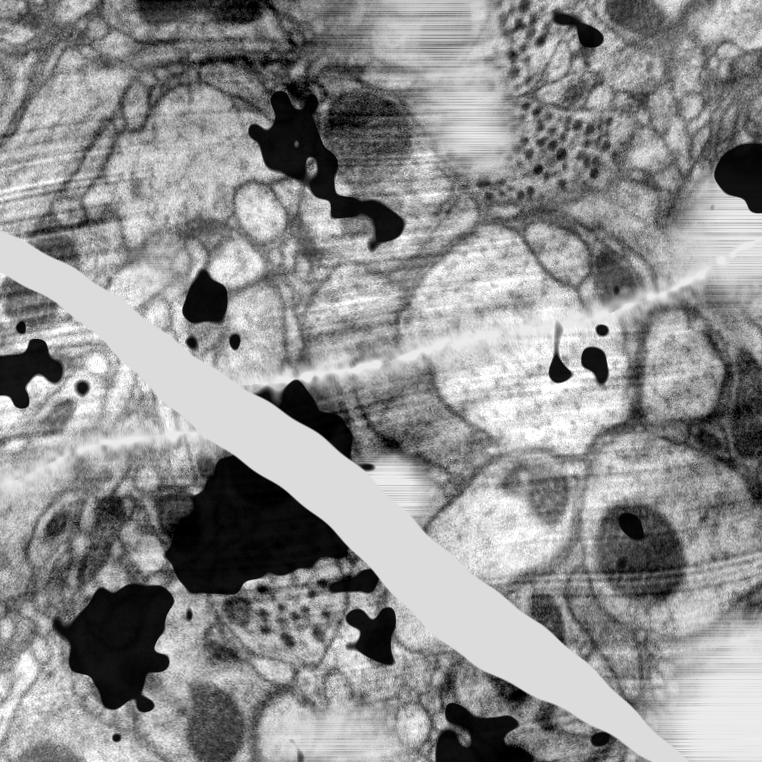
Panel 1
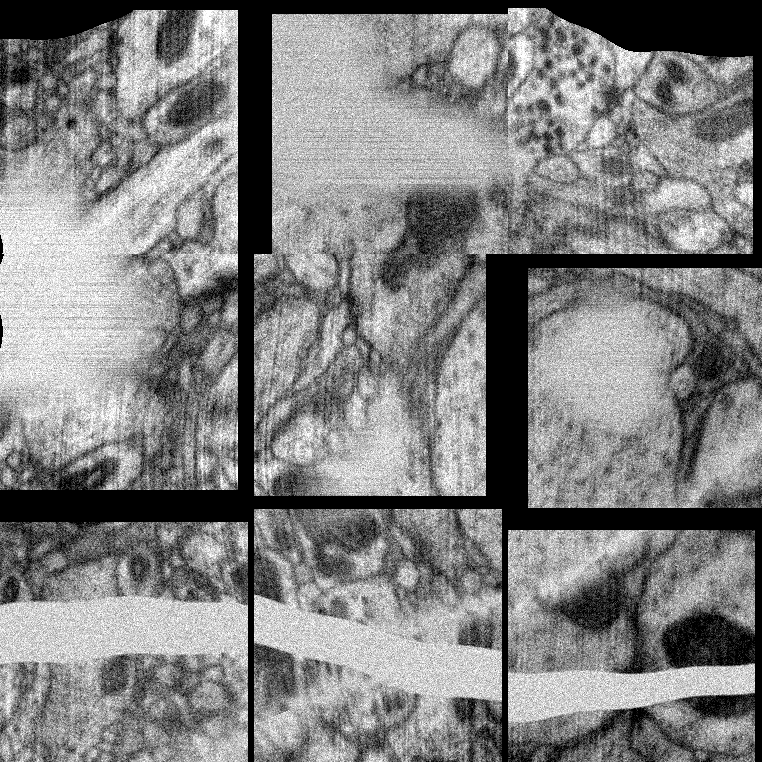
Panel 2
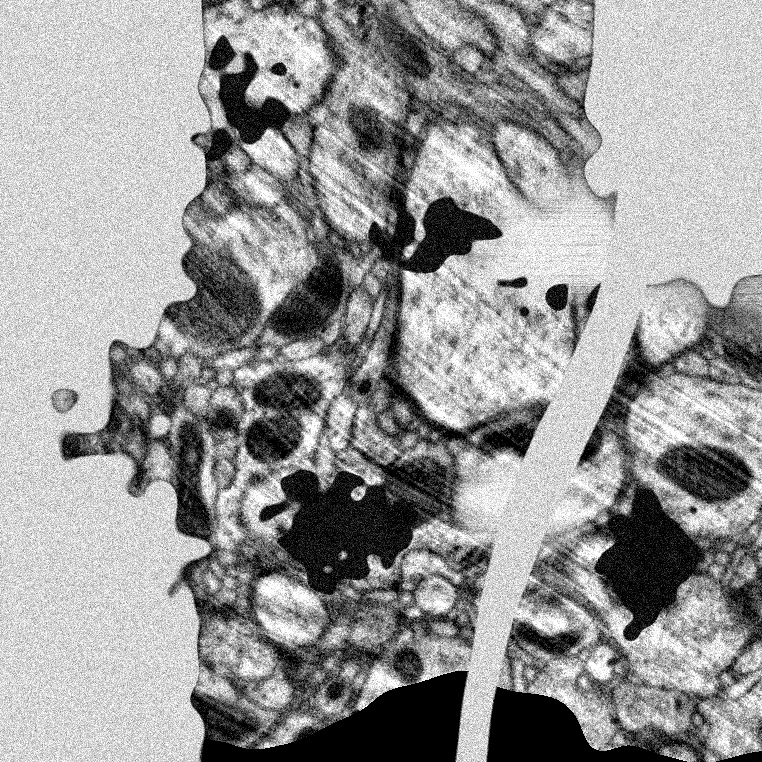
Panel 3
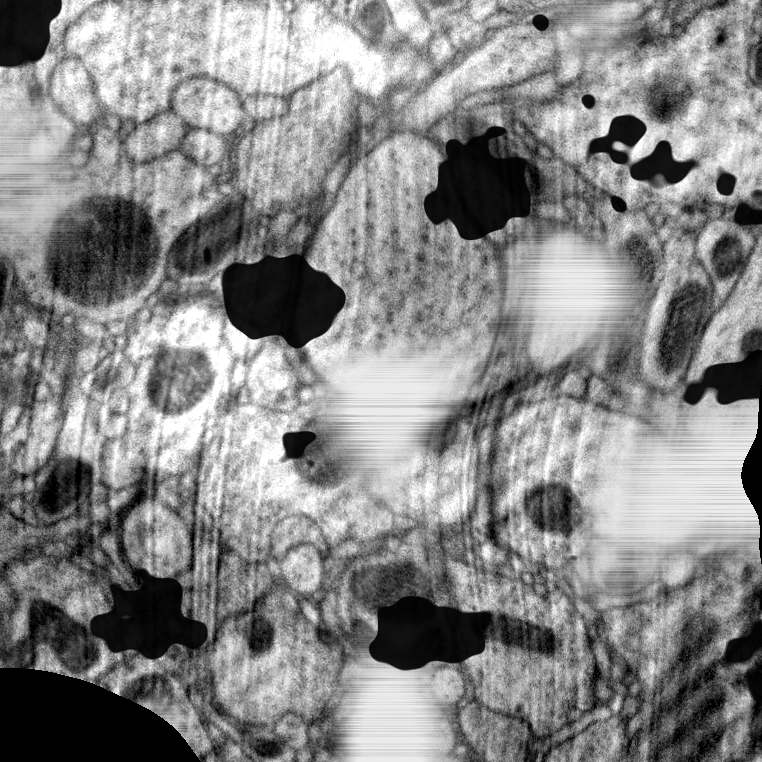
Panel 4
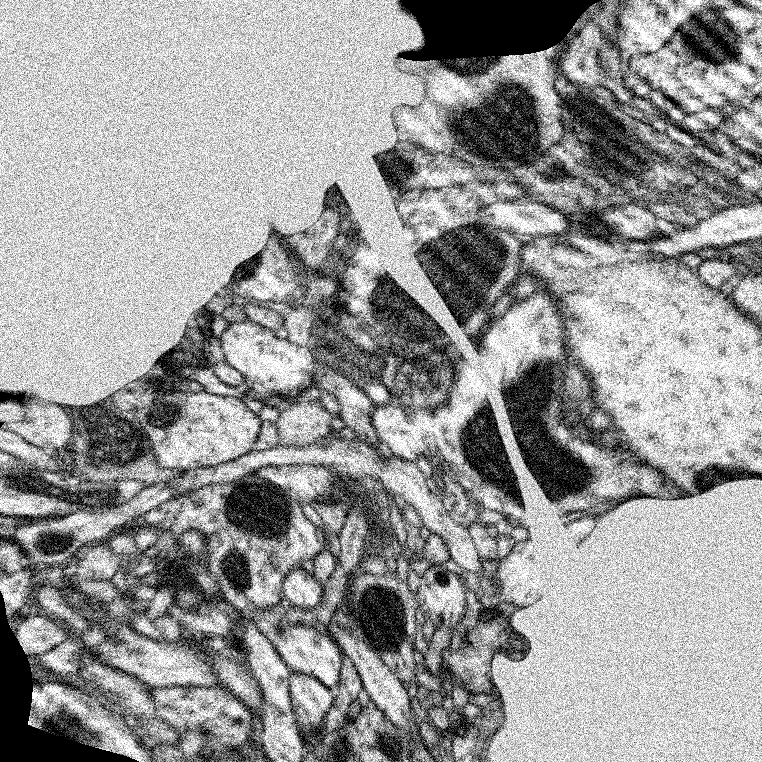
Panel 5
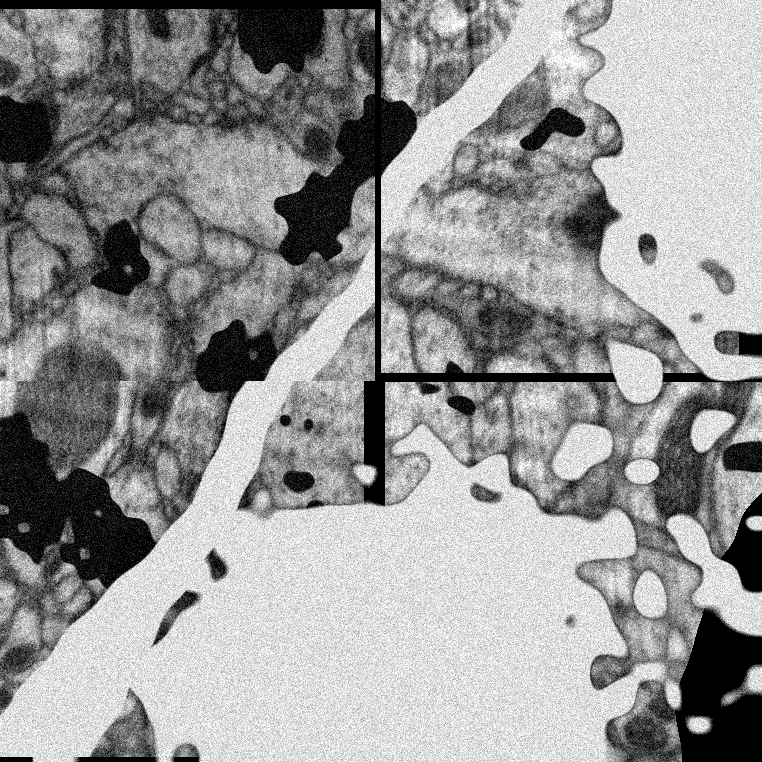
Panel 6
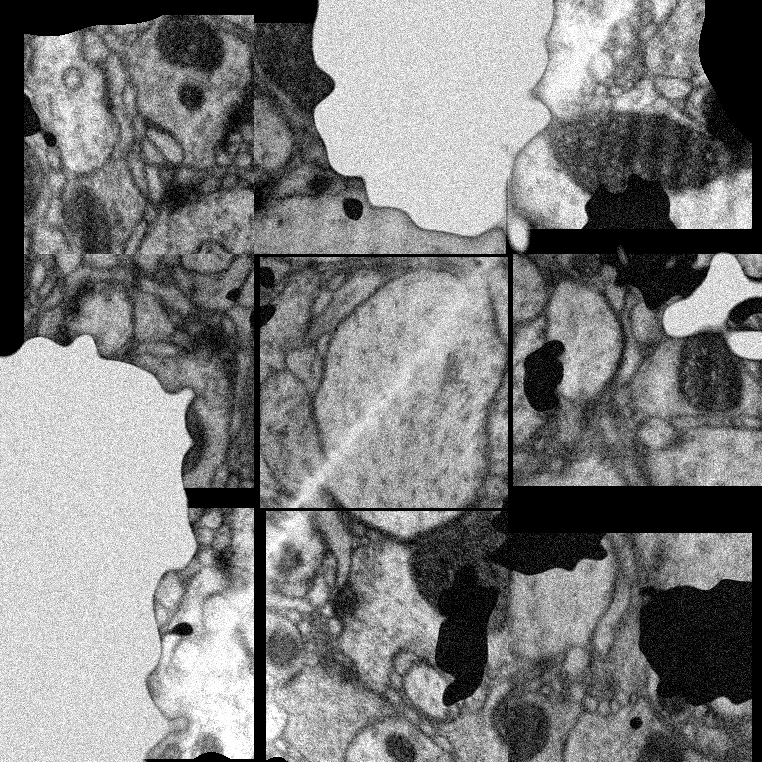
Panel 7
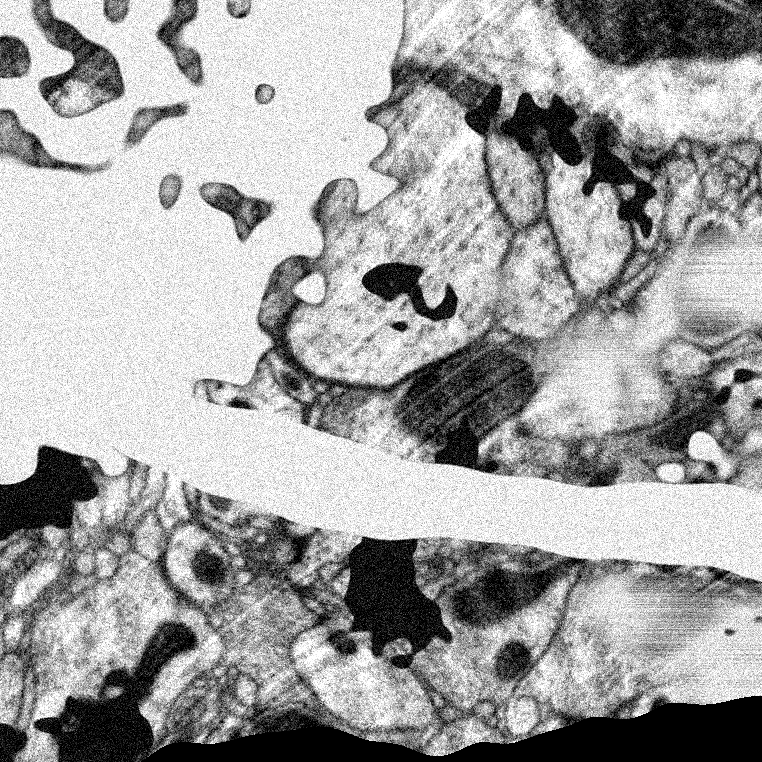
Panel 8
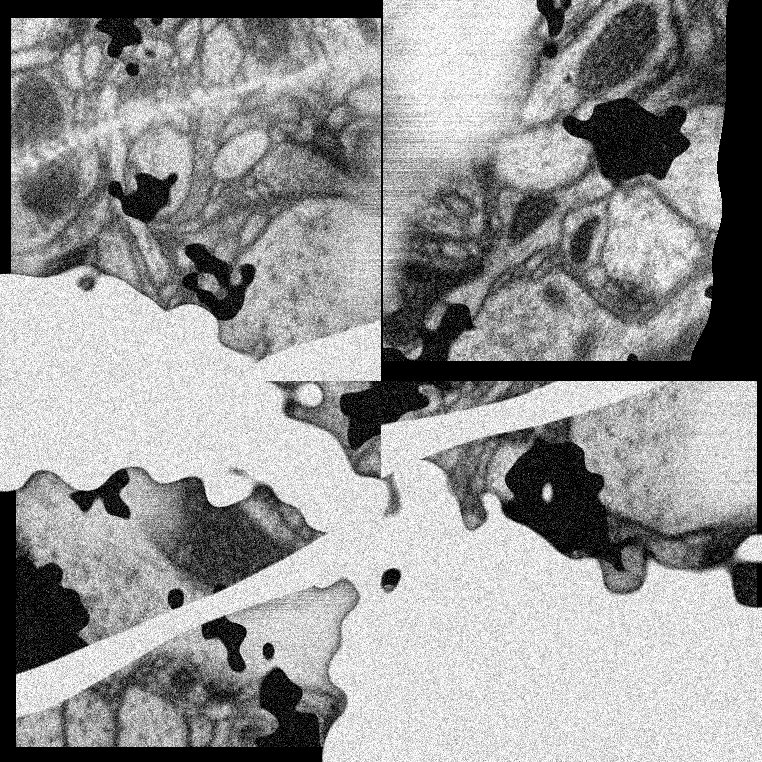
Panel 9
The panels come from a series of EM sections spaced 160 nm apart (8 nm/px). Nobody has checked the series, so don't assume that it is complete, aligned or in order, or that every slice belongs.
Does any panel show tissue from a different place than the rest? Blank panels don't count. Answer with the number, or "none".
5

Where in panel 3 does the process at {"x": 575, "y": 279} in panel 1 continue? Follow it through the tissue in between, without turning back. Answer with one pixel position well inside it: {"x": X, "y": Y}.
{"x": 533, "y": 165}

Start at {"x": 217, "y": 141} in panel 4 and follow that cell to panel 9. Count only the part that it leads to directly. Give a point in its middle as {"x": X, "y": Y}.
{"x": 238, "y": 155}

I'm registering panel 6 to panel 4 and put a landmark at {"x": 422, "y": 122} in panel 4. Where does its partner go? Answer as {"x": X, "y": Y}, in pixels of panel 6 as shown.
{"x": 395, "y": 276}

